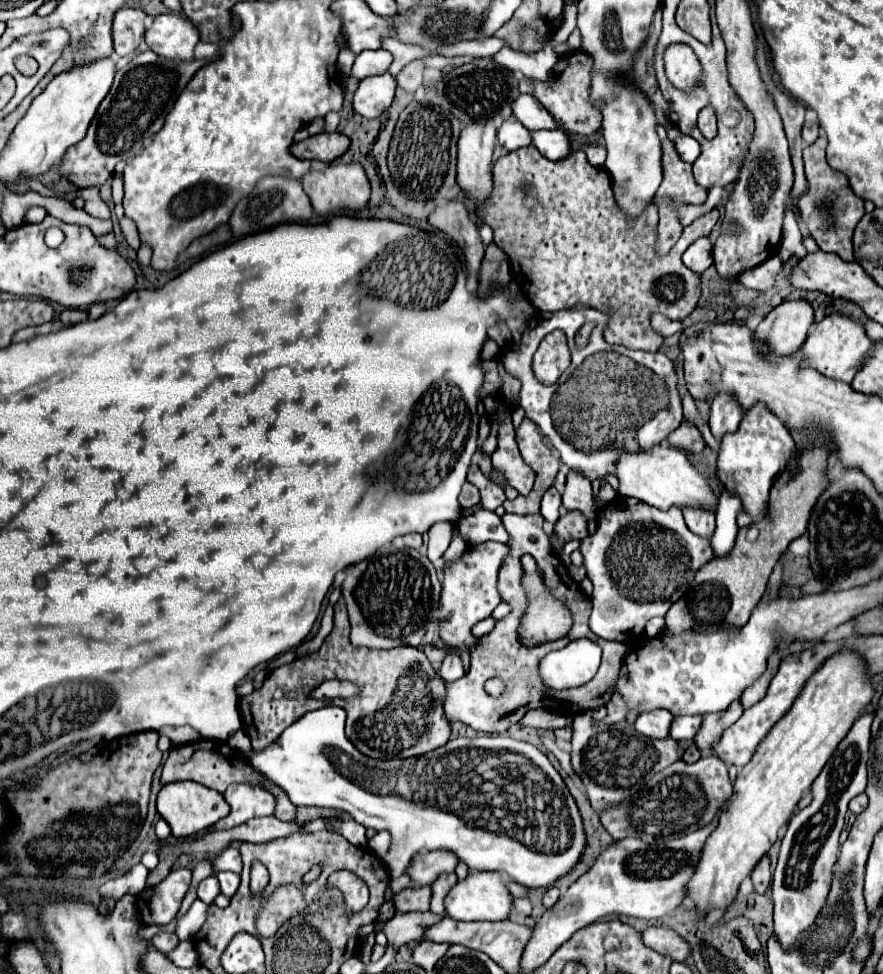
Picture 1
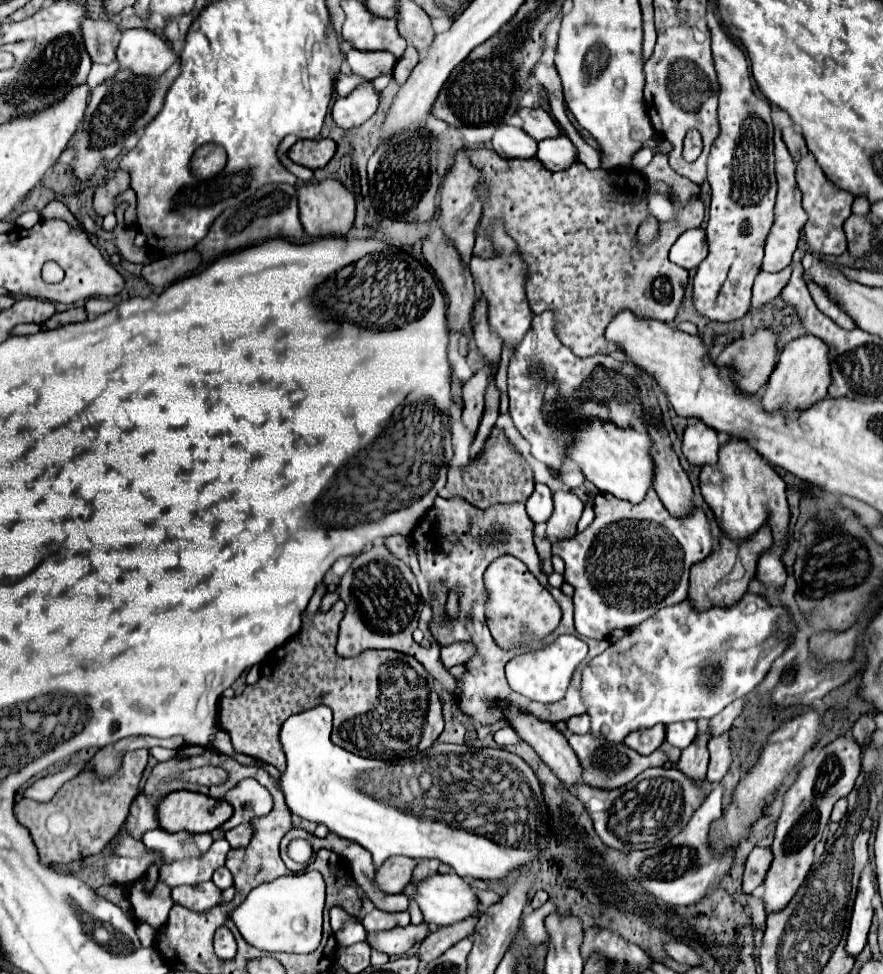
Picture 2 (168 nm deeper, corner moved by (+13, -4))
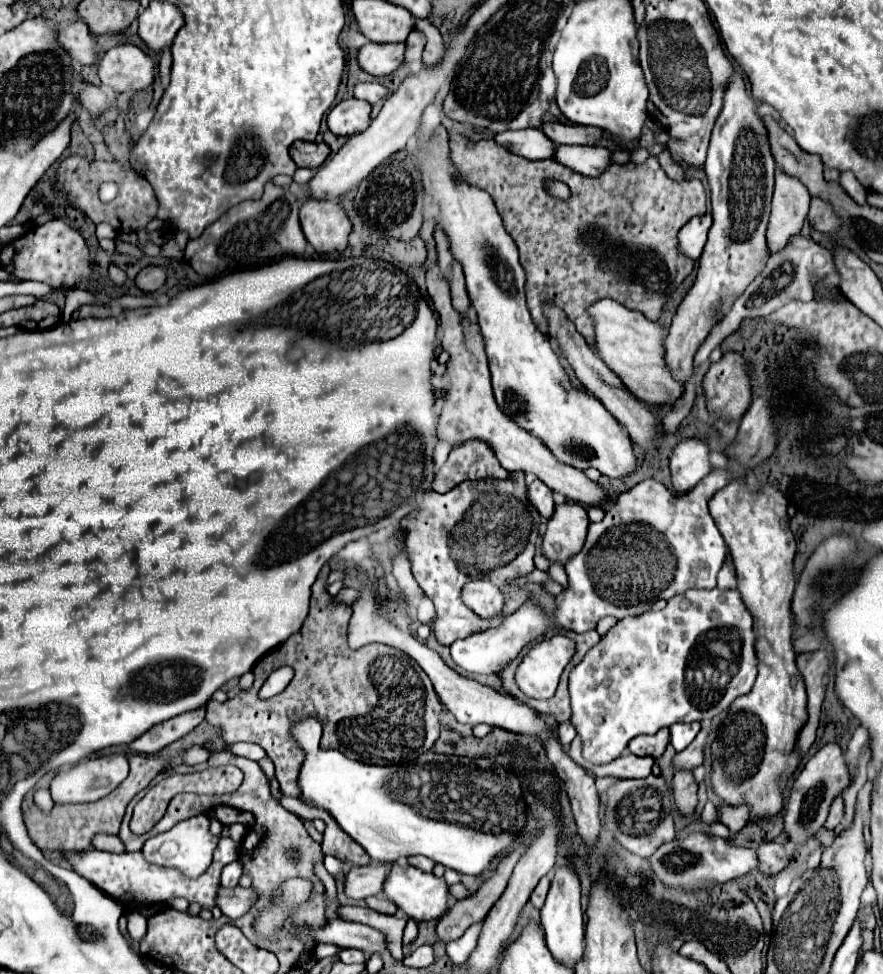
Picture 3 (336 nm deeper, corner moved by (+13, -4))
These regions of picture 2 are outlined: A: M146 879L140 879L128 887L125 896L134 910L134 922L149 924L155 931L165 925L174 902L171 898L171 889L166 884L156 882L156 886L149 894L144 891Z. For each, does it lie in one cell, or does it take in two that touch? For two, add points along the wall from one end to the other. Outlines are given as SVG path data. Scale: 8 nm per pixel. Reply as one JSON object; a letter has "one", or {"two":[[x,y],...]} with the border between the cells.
{"A":"one"}

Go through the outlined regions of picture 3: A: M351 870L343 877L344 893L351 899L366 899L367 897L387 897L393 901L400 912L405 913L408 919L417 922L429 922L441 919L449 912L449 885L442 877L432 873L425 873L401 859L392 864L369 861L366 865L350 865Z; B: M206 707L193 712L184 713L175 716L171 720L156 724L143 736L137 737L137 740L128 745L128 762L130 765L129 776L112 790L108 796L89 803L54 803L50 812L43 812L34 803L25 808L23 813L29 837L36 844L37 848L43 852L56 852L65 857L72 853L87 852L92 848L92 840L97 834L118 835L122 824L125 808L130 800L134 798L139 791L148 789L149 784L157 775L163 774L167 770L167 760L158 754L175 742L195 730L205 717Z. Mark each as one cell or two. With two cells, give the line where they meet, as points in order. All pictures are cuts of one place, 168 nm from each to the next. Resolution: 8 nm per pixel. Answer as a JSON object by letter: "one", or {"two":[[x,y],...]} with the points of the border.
{"A":{"two":[[391,864],[388,874],[384,879],[383,895]]},"B":{"two":[[128,753],[143,754],[157,755]]}}

